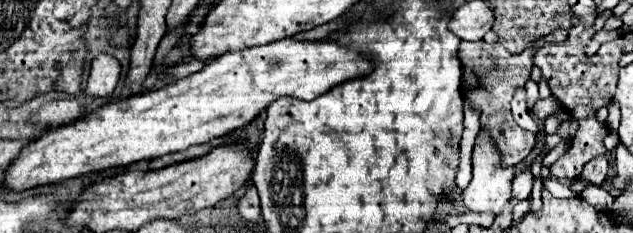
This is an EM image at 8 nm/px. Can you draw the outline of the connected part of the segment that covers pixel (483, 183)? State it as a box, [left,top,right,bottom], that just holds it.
[462,130,514,214]

